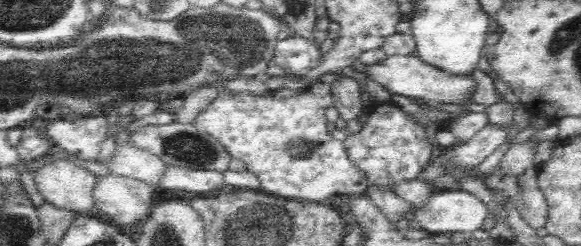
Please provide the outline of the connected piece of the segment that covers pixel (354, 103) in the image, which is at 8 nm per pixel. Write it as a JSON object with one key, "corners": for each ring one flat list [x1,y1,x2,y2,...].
{"corners":[[340,76,338,81,332,84,334,107,338,110,341,124,355,120,365,112,361,99,361,90,355,81,355,77]]}

